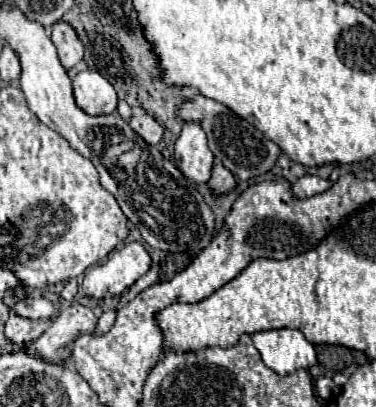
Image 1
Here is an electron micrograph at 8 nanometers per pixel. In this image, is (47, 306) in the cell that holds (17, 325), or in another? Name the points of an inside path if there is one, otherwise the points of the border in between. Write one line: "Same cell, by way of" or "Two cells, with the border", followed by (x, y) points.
Two cells, with the border (12, 311), (15, 312), (15, 314), (18, 314), (19, 316), (23, 316), (23, 318), (53, 318)

